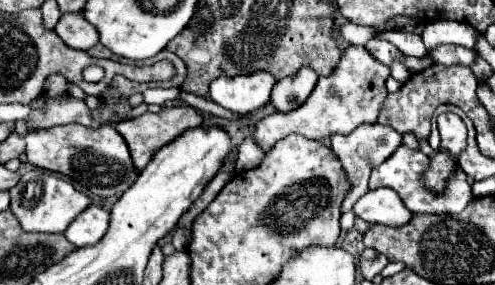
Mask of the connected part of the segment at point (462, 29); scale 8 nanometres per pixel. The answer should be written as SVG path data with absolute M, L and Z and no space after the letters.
M451 20L427 22L423 32L423 42L427 50L439 44L457 44L465 48L475 48L477 38L479 38L479 32L473 26L465 22L451 22Z

